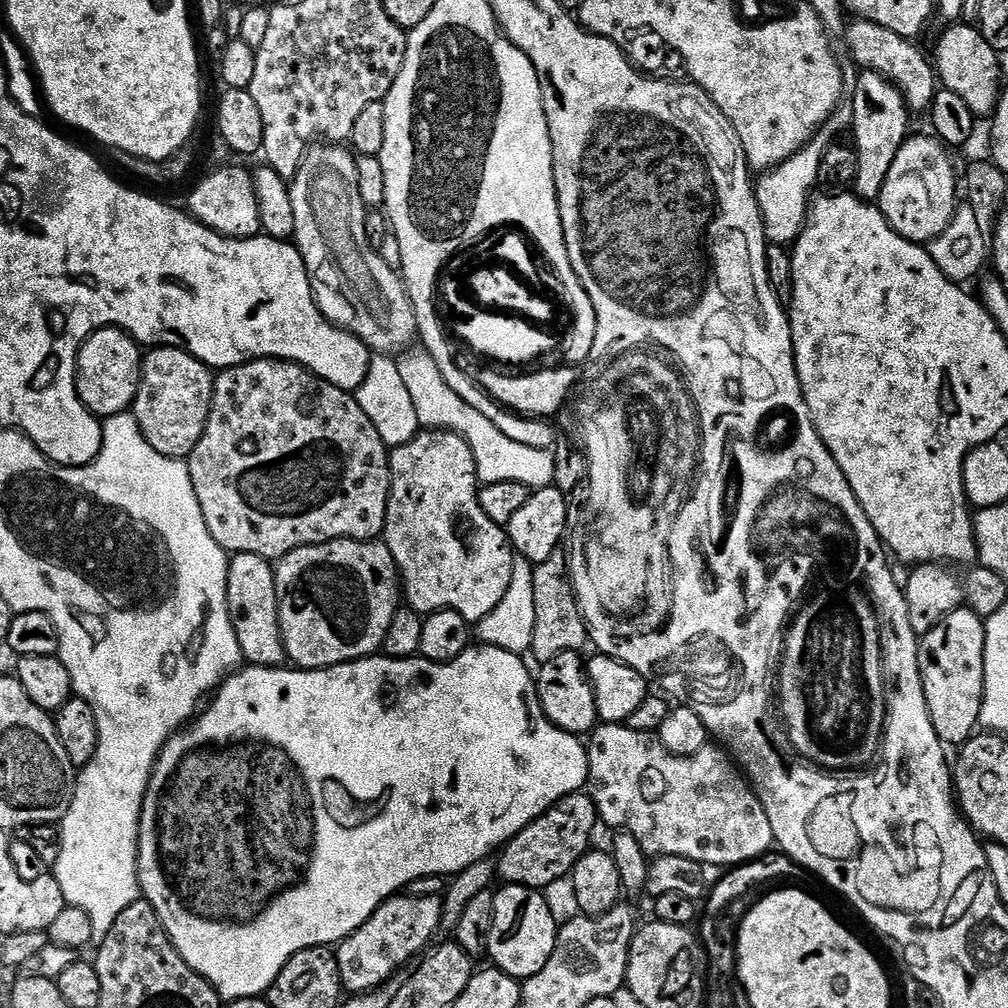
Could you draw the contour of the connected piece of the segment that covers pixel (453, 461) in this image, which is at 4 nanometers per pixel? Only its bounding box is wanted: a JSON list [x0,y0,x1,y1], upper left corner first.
[382,430,514,626]

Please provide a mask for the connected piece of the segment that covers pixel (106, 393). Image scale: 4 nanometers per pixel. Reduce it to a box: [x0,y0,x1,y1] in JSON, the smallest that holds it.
[76,328,141,418]

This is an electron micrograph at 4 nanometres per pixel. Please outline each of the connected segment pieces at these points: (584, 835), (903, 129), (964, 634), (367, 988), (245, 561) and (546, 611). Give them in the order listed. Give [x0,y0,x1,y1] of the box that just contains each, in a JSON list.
[[496,790,596,890],[850,71,910,202],[918,607,984,746],[335,894,444,994],[226,553,286,668],[530,551,589,662]]

